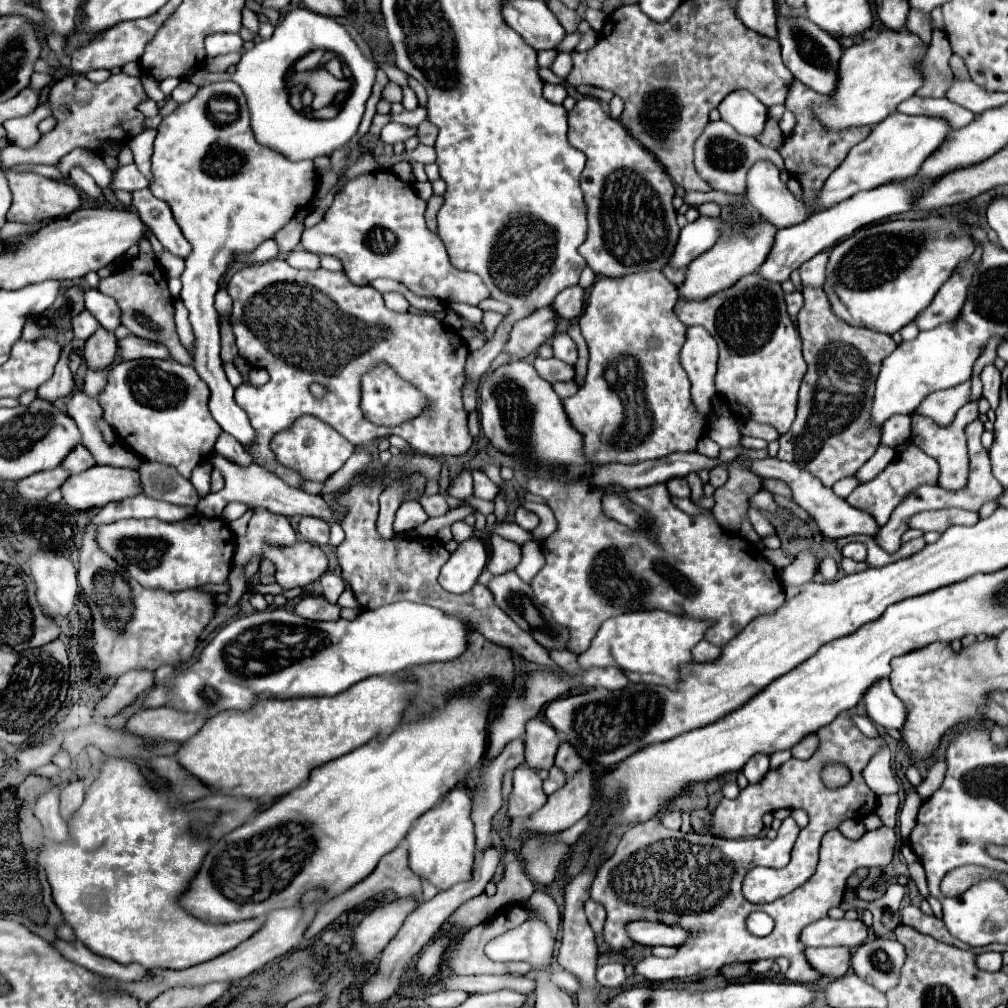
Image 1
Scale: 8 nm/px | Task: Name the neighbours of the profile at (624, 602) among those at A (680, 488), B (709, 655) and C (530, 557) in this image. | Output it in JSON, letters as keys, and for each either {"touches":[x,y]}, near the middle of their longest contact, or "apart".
{"A":{"touches":[667,490]},"B":{"touches":[712,643]},"C":{"touches":[544,562]}}

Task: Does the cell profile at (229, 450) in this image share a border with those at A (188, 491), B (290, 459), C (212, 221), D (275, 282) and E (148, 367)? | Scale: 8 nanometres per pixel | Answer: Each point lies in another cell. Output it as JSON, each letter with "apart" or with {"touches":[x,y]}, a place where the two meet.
{"A":"apart","B":"apart","C":{"touches":[234,437]},"D":{"touches":[249,454]},"E":{"touches":[216,440]}}

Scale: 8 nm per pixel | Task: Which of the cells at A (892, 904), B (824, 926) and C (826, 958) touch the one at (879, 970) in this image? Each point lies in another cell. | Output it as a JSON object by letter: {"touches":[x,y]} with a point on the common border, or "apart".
{"A":{"touches":[881,936]},"B":{"touches":[860,944]},"C":{"touches":[849,960]}}

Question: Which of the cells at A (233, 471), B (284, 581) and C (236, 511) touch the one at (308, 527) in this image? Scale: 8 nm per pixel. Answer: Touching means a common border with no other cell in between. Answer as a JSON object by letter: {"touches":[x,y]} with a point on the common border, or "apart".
{"A":{"touches":[318,517]},"B":{"touches":[309,541]},"C":"apart"}

